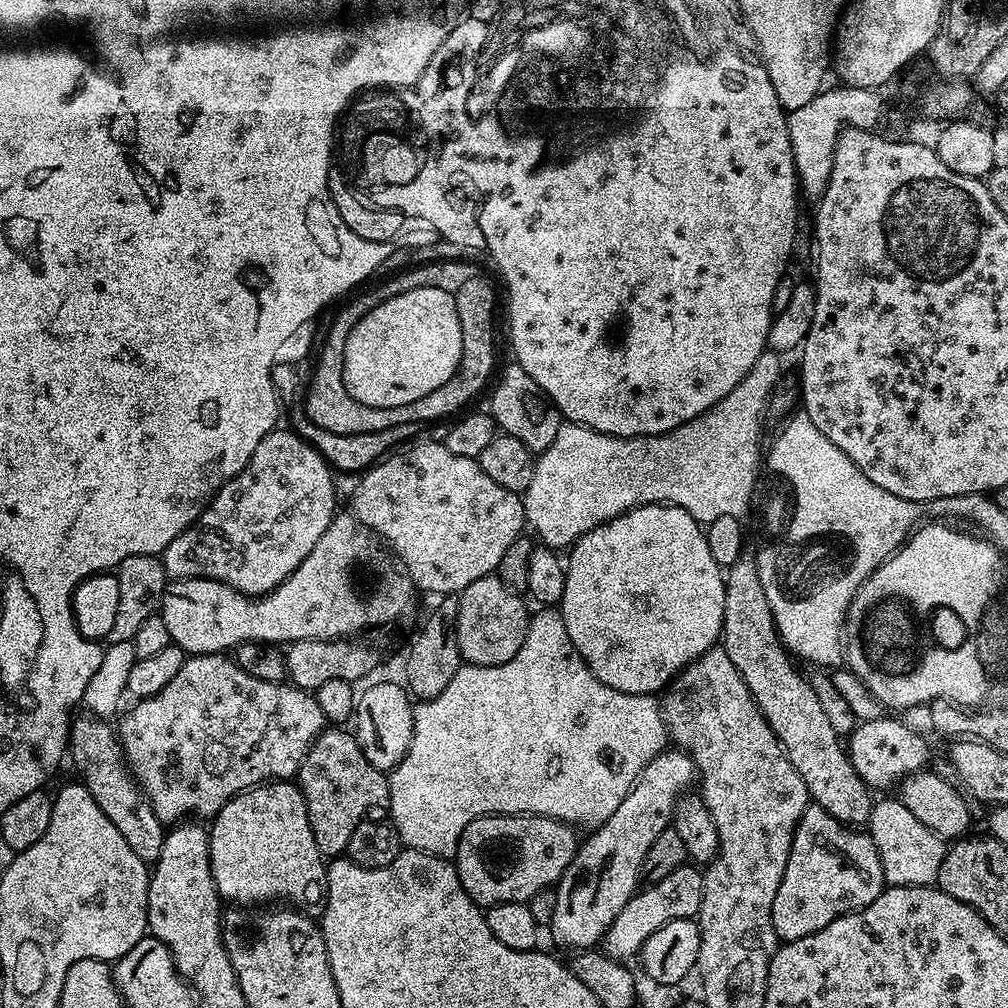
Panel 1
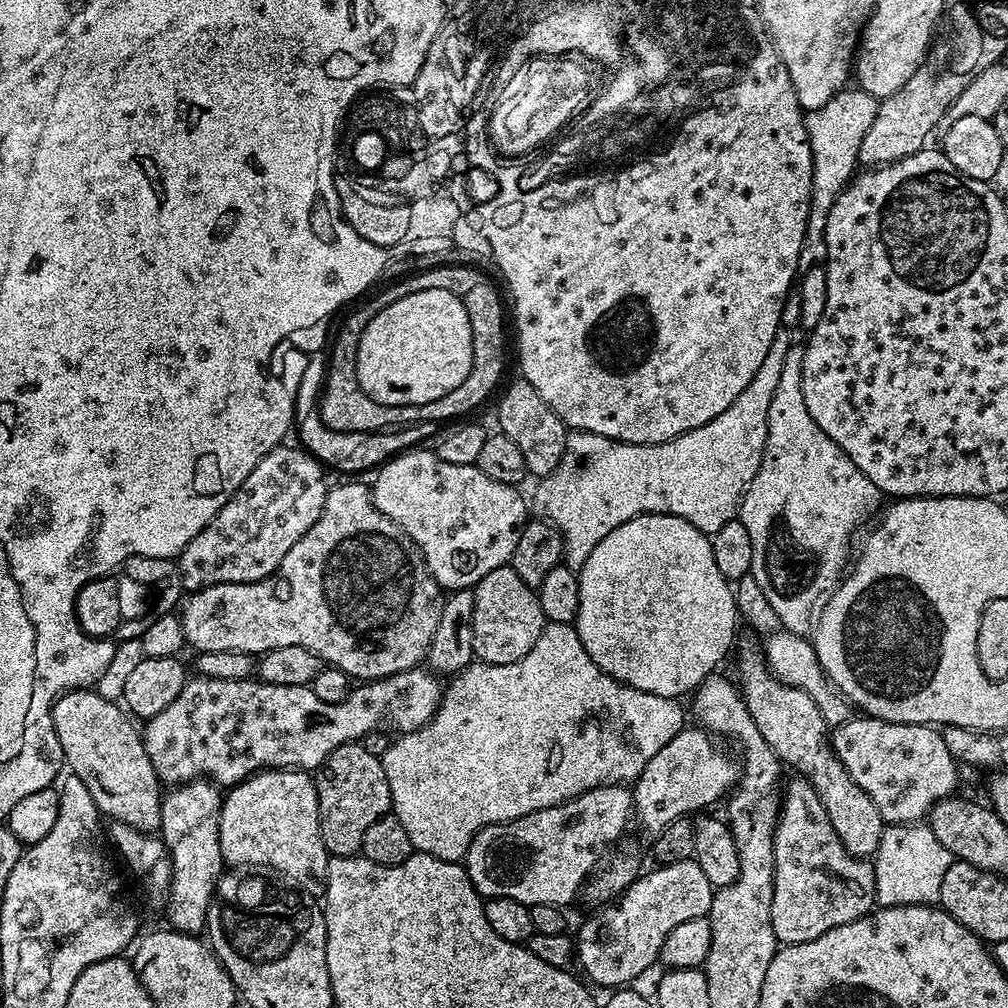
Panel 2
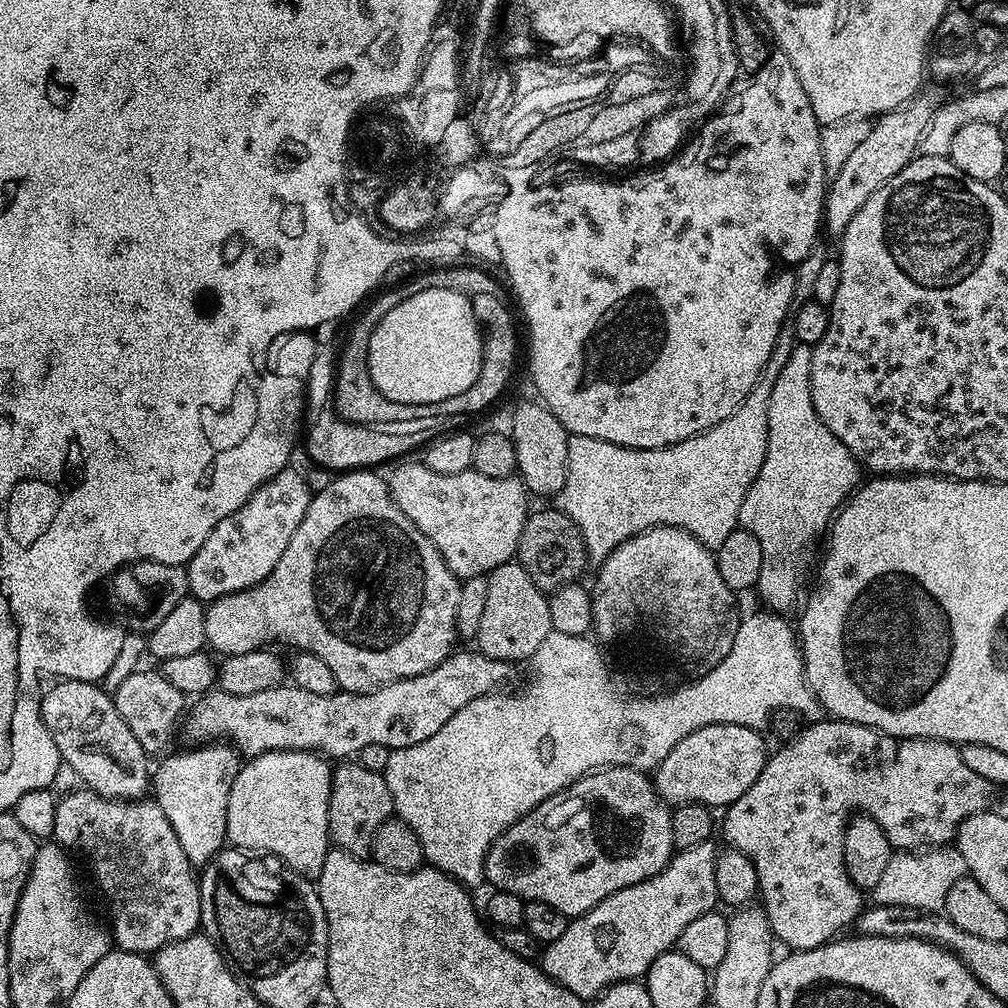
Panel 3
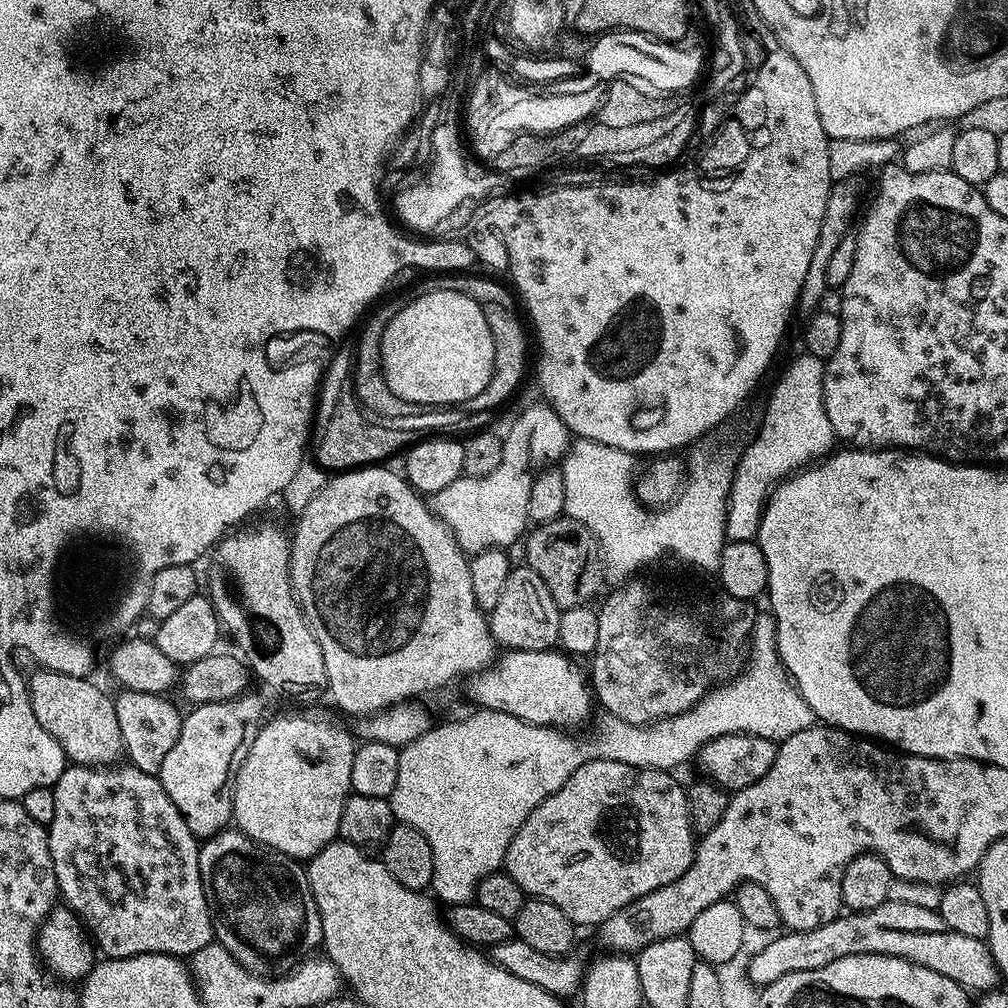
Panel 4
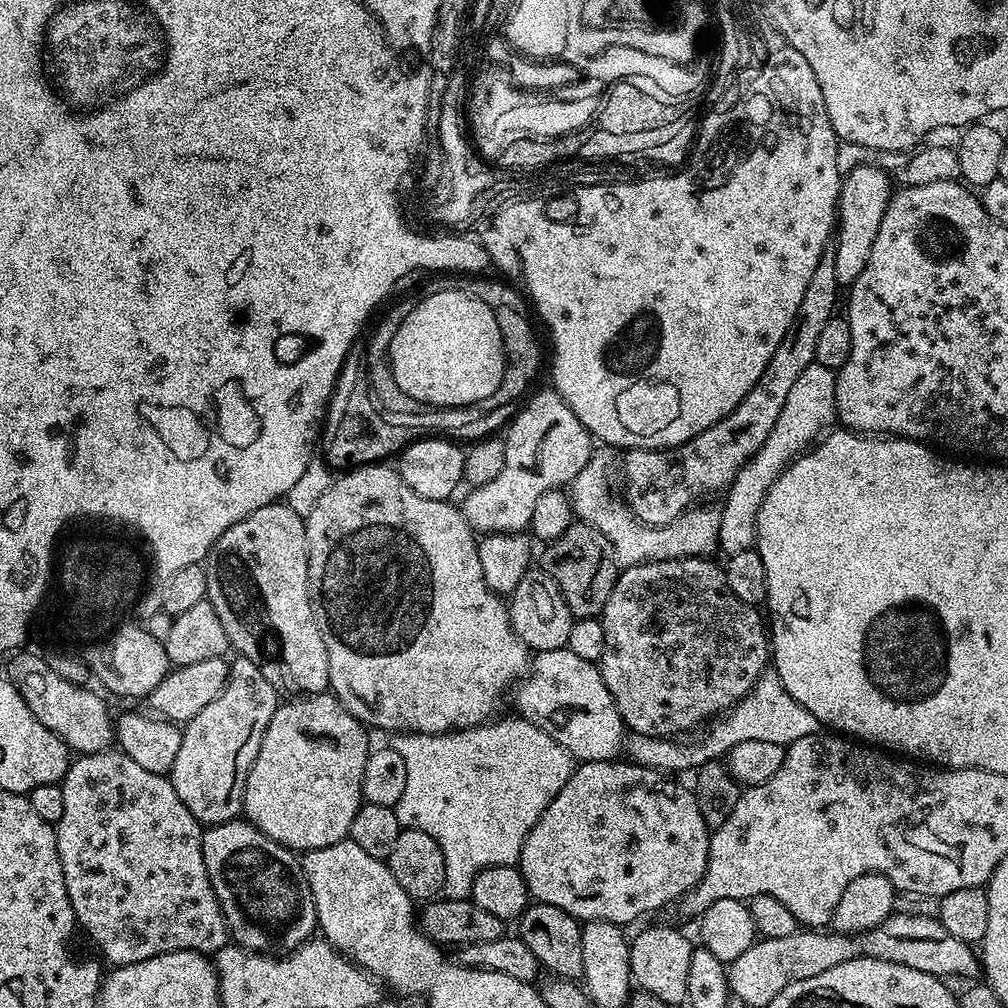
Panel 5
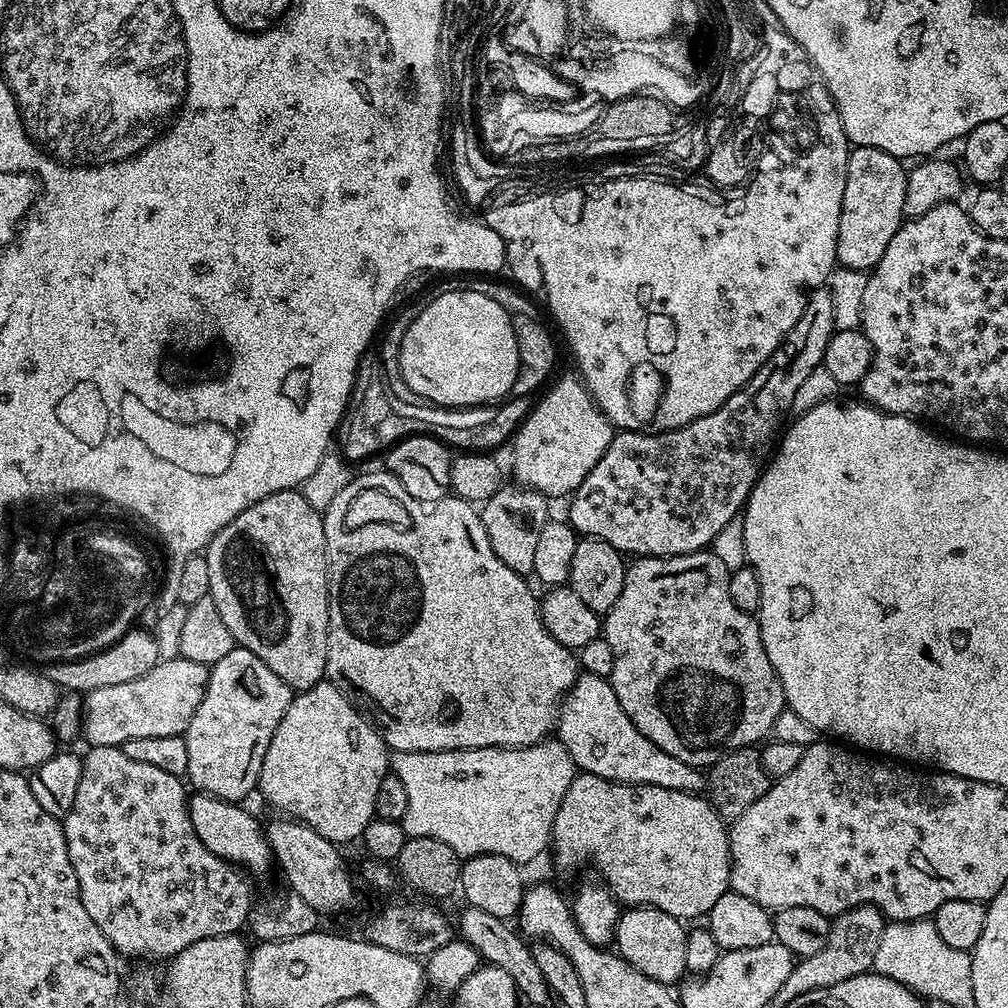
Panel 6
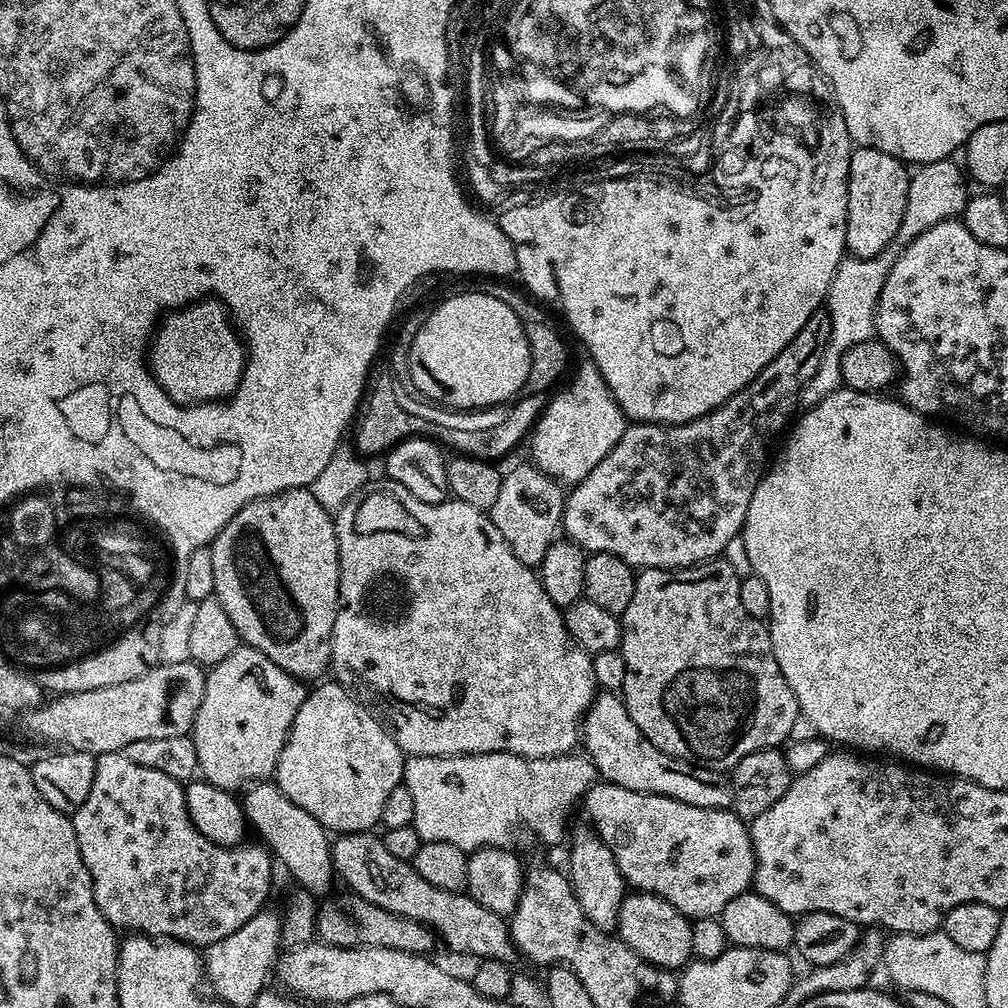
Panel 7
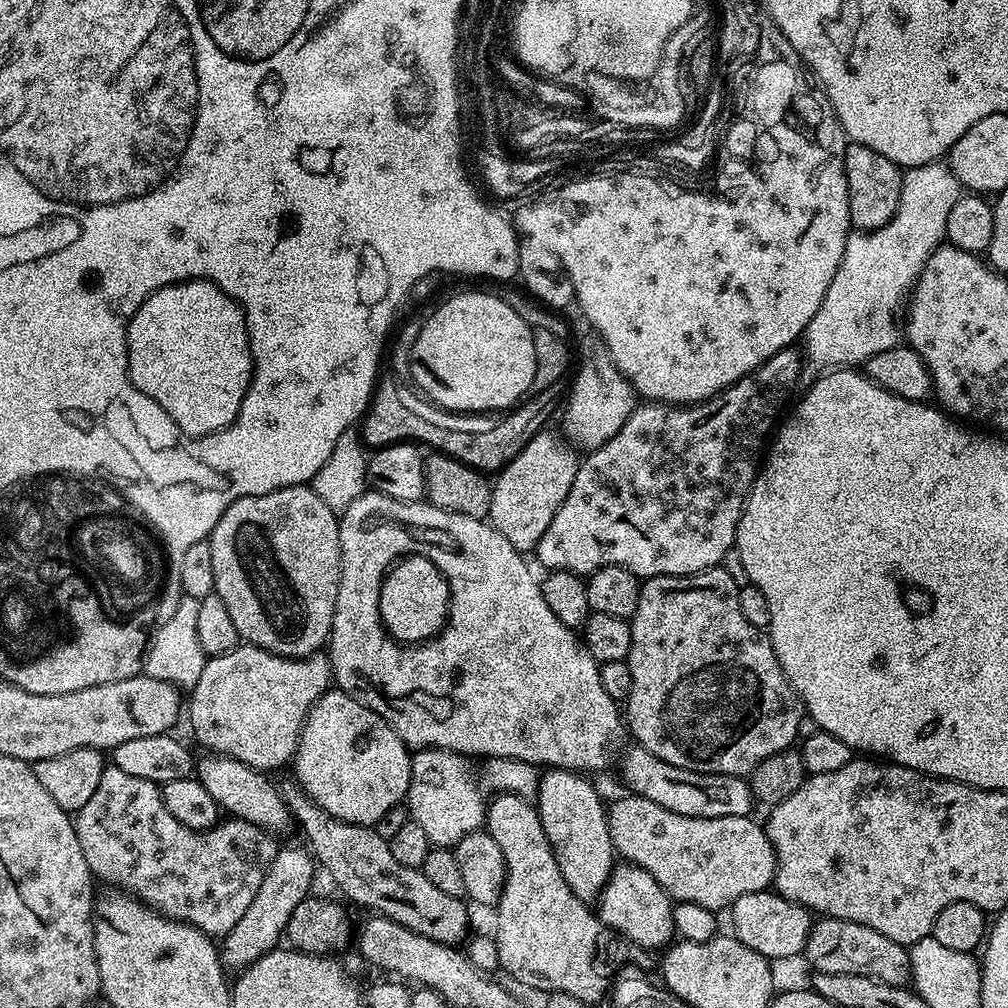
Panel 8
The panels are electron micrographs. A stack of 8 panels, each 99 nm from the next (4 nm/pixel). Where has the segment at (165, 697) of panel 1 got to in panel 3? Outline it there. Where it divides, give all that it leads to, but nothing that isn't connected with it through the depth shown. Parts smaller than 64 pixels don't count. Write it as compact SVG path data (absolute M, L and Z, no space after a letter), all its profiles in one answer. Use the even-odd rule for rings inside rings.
M479 650L460 651L453 651L436 668L384 684L372 692L337 690L331 696L323 696L295 686L240 695L213 690L199 697L193 708L191 705L182 732L192 739L189 741L196 742L203 732L225 728L232 735L230 740L236 751L248 758L285 750L352 758L371 743L388 749L414 746L438 734L462 706L503 689L500 687L508 680L509 661L495 660Z

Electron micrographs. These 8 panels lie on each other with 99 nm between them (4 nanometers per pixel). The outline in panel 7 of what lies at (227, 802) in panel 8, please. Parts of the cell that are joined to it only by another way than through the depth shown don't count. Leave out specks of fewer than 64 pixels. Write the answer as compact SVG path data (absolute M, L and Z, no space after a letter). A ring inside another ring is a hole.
M256 782L245 796L242 807L247 823L256 827L261 841L270 849L271 855L280 860L301 880L307 891L316 894L323 886L324 879L330 876L330 840L325 829L314 817L306 814L302 806L294 806L286 794L272 782ZM325 836L325 837L324 837ZM280 859L280 860L279 860Z

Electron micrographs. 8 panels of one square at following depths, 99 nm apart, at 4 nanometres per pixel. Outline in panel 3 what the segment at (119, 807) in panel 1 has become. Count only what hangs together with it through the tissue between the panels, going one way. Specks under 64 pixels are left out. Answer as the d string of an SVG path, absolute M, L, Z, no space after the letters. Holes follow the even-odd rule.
M61 679L47 693L43 693L40 701L40 717L50 730L50 738L54 738L54 746L58 746L61 761L68 764L81 776L83 783L103 796L115 796L117 800L135 800L143 797L150 788L149 753L138 746L138 738L130 734L130 726L122 722L116 709L116 701L100 689L99 683L91 680Z

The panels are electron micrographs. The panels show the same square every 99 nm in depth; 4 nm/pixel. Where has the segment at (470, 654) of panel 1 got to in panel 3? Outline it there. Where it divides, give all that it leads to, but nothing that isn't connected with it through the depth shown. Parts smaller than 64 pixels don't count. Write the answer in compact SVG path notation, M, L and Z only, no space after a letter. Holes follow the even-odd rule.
M509 562L487 573L486 607L482 610L482 622L474 637L479 651L495 660L531 661L532 656L542 646L546 634L553 632L550 622L548 596L526 574L519 562Z

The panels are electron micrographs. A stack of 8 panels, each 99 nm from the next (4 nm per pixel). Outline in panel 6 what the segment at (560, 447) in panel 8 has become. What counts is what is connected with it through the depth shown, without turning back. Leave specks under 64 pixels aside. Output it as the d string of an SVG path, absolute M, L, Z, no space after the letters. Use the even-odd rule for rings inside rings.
M522 486L501 487L489 500L483 501L482 515L486 534L494 554L522 577L527 577L534 569L534 553L538 546L540 527L550 518L549 501L541 492L527 490Z

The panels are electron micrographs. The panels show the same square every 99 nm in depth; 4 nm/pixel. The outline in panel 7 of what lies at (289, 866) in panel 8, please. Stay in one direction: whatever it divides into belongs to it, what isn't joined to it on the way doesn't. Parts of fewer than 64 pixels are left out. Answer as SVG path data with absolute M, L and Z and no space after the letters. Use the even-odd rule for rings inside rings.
M261 910L246 922L246 926L238 926L234 934L222 938L218 942L207 945L206 976L217 987L215 995L227 1001L230 1006L244 1004L250 1006L256 997L265 989L264 979L276 960L276 951L281 951L280 928L282 916L278 911Z

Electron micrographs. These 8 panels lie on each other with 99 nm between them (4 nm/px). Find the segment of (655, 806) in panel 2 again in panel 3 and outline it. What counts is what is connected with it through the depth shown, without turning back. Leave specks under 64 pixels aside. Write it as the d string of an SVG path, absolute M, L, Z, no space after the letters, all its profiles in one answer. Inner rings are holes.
M711 724L686 734L686 738L682 738L682 742L678 742L678 746L674 746L674 750L670 750L670 754L666 754L666 758L662 758L662 762L656 765L656 793L669 806L703 804L712 810L727 809L728 805L742 798L742 794L746 794L746 790L750 790L754 782L758 782L758 774L762 774L770 752L769 749L764 749L764 740L760 736L763 735L757 729L737 724Z

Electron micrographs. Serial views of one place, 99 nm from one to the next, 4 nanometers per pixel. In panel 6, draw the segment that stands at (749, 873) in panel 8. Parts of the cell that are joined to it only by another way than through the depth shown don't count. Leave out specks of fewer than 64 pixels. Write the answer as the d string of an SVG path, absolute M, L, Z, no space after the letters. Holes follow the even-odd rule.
M589 772L573 775L570 786L566 790L566 798L562 798L562 802L558 806L558 814L554 818L550 852L556 855L556 864L564 872L570 871L571 868L580 868L589 860L608 879L607 891L621 905L657 908L671 916L683 918L685 921L692 920L695 916L707 917L714 902L718 902L718 898L722 898L722 894L729 891L730 888L732 865L728 855L728 828L725 820L713 810L712 805L703 795L683 792L658 784L619 784L617 780L607 780Z

